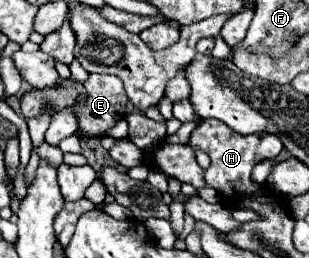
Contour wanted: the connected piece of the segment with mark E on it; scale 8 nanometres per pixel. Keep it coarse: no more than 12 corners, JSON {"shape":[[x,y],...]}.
{"shape":[[117,76],[63,80],[21,100],[25,118],[75,108],[79,136],[99,138],[127,106]]}

